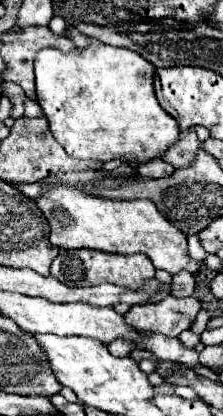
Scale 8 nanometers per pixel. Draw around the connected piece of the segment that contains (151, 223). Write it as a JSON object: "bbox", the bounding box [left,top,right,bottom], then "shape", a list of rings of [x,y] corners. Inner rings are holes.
{"bbox":[36,184,202,274],"shape":[[[56,184],[36,202],[42,208],[50,224],[50,242],[64,250],[90,248],[112,254],[146,254],[154,268],[162,268],[168,274],[178,274],[180,270],[188,270],[190,274],[198,274],[202,262],[192,260],[186,250],[186,236],[170,224],[158,212],[154,204],[148,200],[102,200],[82,192],[78,186]]]}

